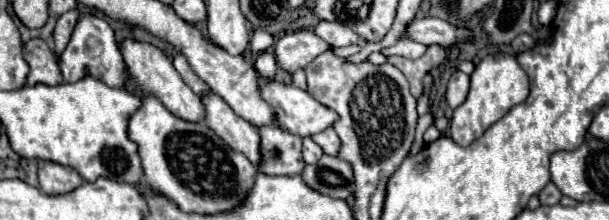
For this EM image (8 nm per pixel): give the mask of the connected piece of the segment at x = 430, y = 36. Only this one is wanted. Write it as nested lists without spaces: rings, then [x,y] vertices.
[[[414,18],[406,24],[402,38],[410,38],[410,40],[426,44],[426,46],[430,46],[430,44],[454,46],[454,44],[460,44],[462,40],[470,38],[470,30],[452,26],[438,18],[422,18],[422,20]]]

